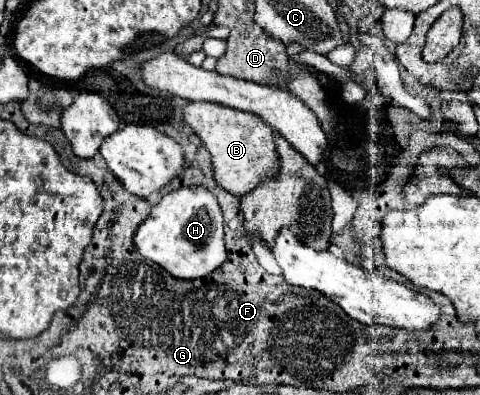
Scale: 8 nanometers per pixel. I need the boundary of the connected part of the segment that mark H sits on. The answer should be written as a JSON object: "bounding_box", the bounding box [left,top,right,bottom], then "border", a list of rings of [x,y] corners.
{"bounding_box":[135,186,227,280],"border":[[[189,186],[169,192],[153,206],[149,218],[135,232],[135,250],[159,264],[179,280],[199,280],[215,272],[227,260],[223,240],[223,214],[217,198],[203,186]]]}

